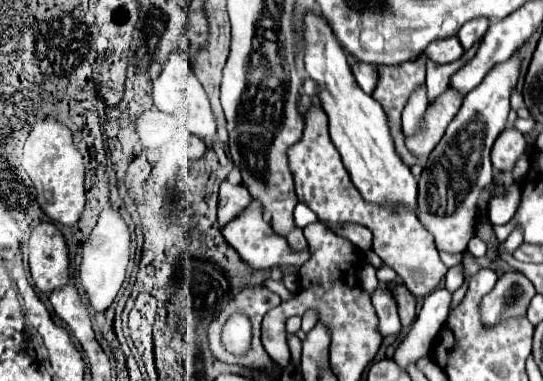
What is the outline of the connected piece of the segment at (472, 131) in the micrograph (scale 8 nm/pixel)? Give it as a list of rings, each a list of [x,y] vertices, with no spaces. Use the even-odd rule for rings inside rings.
[[[519,53],[507,61],[497,63],[479,87],[465,95],[463,105],[455,119],[449,123],[447,133],[429,155],[429,161],[419,179],[419,221],[433,233],[437,249],[447,253],[463,253],[473,237],[475,203],[481,189],[493,179],[493,165],[489,159],[493,141],[505,129],[511,111],[509,99],[517,87],[521,71]]]

